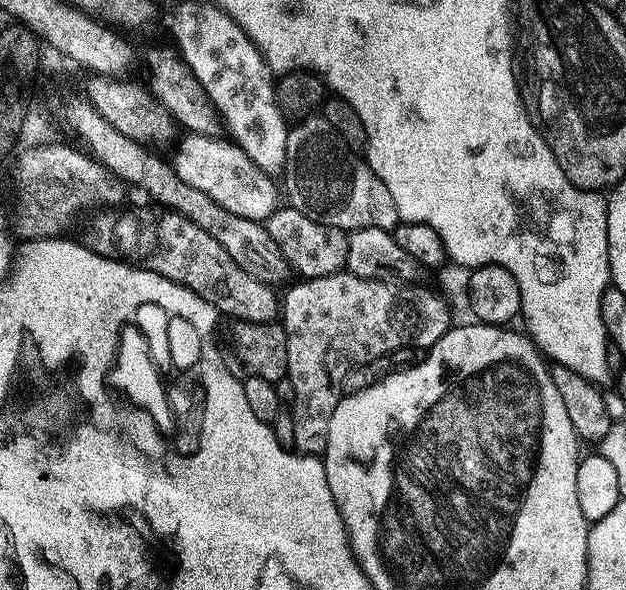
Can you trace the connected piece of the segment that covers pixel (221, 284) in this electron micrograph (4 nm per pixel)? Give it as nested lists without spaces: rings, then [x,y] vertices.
[[[105,207],[85,225],[79,236],[80,244],[91,250],[98,257],[108,257],[110,261],[126,265],[136,265],[147,273],[158,273],[167,279],[197,293],[213,304],[218,314],[226,313],[229,317],[237,317],[238,322],[250,321],[256,325],[273,323],[279,317],[279,297],[264,281],[253,277],[243,267],[239,267],[234,259],[224,250],[223,246],[183,214],[173,212],[170,208],[162,208],[156,213],[153,209],[121,209],[122,207]]]

